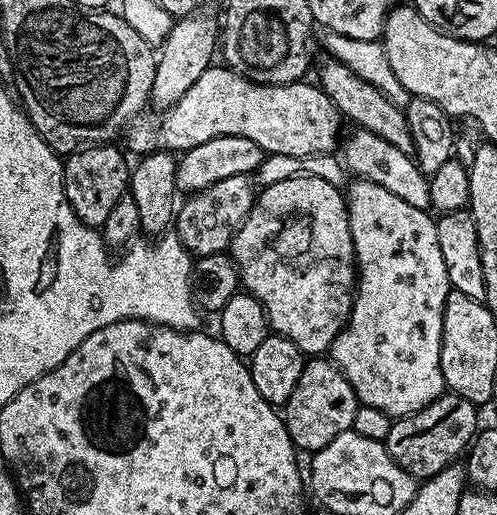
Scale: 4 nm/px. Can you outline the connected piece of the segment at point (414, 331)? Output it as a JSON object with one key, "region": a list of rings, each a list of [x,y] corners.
{"region":[[[359,178],[353,179],[351,182],[353,184],[349,183],[346,188],[346,199],[348,201],[350,234],[356,251],[358,283],[354,288],[352,313],[348,315],[348,322],[338,334],[338,338],[334,338],[330,349],[330,359],[350,382],[350,386],[355,390],[357,401],[360,404],[374,406],[393,418],[411,416],[413,412],[420,411],[427,404],[433,404],[439,396],[445,395],[446,392],[442,370],[440,369],[440,343],[442,342],[442,318],[444,317],[444,307],[446,306],[450,285],[446,274],[446,261],[443,260],[442,250],[438,246],[436,220],[433,217],[428,217],[429,213],[425,209],[410,206],[410,202],[402,202],[402,198],[398,198],[398,194],[390,194],[390,190],[386,190],[374,182]]]}

